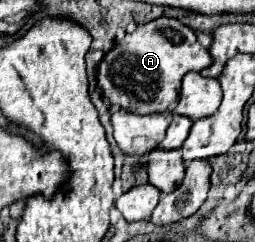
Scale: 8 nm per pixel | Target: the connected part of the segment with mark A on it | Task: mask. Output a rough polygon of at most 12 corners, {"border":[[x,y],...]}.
{"border":[[158,18],[98,70],[110,104],[172,112],[180,80],[212,64],[192,28]]}

